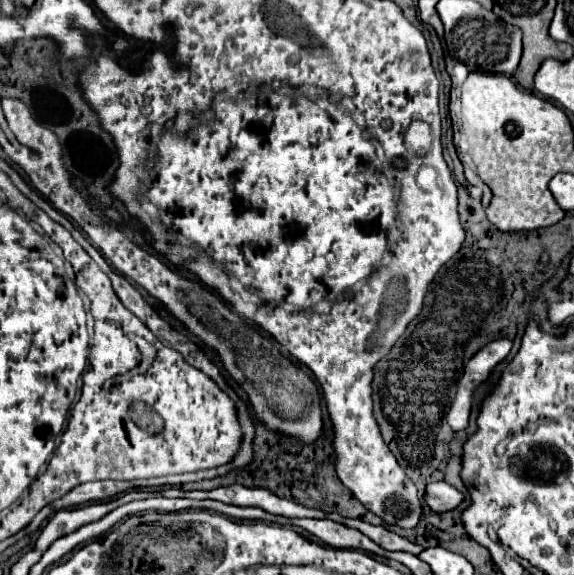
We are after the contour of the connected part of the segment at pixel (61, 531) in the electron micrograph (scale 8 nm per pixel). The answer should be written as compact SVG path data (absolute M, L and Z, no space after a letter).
M130 491L130 493L126 493L118 499L112 499L112 501L90 503L90 505L82 505L82 507L74 507L74 509L60 509L60 511L56 511L56 515L50 517L50 521L46 523L46 527L42 529L38 539L44 539L44 551L46 551L56 539L80 529L80 525L98 521L106 513L110 513L112 509L116 509L116 507L128 503L128 501L146 499L146 497L152 497L152 495L154 495L152 491Z

